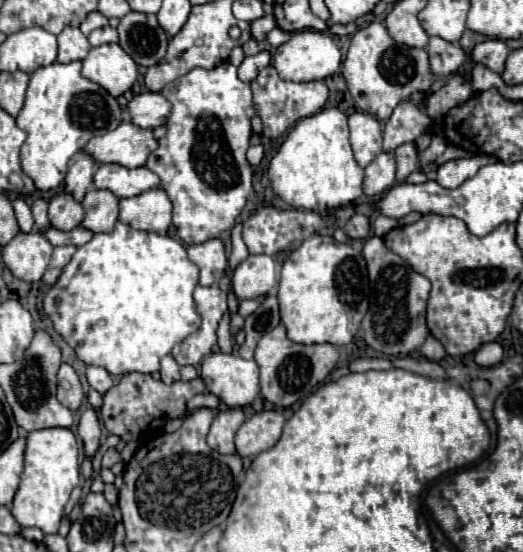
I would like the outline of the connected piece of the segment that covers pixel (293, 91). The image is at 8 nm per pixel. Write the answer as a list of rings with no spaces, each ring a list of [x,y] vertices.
[[[272,65],[264,67],[250,85],[252,85],[252,93],[254,93],[254,103],[258,107],[258,115],[264,123],[262,135],[266,135],[266,137],[280,137],[298,119],[318,113],[328,99],[328,87],[324,81],[308,81],[308,83],[282,81],[282,79],[278,79],[278,73]]]

